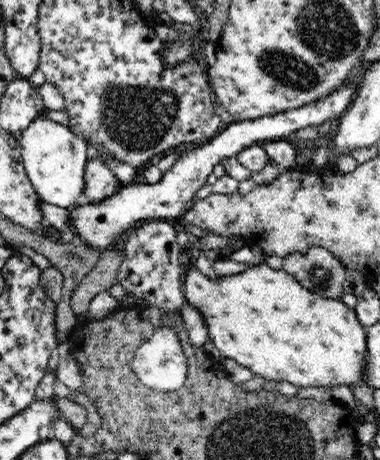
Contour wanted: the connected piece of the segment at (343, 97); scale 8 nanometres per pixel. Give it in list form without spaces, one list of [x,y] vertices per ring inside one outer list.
[[[358,80],[355,84],[340,86],[326,98],[285,113],[244,122],[235,121],[222,132],[220,131],[206,145],[181,155],[175,165],[166,171],[157,185],[149,185],[144,182],[128,186],[121,185],[112,197],[108,197],[100,203],[70,208],[68,228],[76,230],[74,234],[77,232],[79,237],[90,246],[110,249],[112,245],[120,246],[135,225],[142,221],[160,219],[176,221],[188,209],[188,205],[197,199],[196,191],[207,184],[208,177],[213,173],[214,167],[221,165],[223,159],[236,158],[236,155],[252,145],[262,145],[279,140],[286,141],[296,131],[306,127],[317,127],[326,121],[338,118],[341,113],[350,108],[360,85],[361,81]]]

